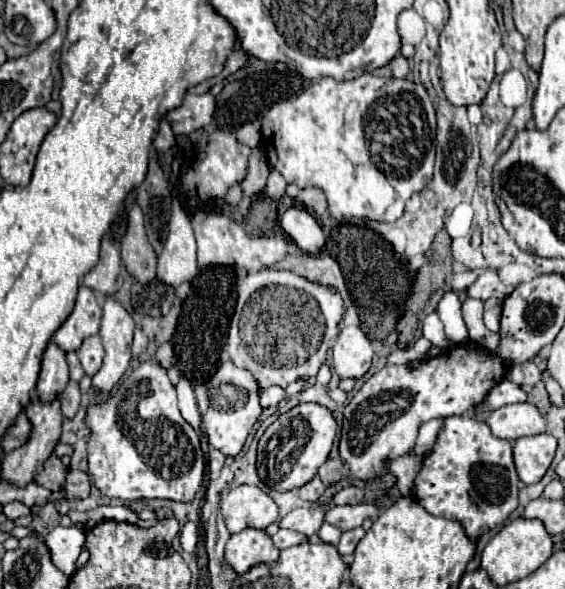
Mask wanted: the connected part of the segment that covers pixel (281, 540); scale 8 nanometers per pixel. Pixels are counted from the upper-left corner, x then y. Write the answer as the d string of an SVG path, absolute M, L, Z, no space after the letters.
M279 530L275 536L271 536L271 540L275 542L275 548L283 550L283 548L301 544L301 542L305 540L305 536L303 536L303 534L297 534L297 532L293 532L293 530Z

